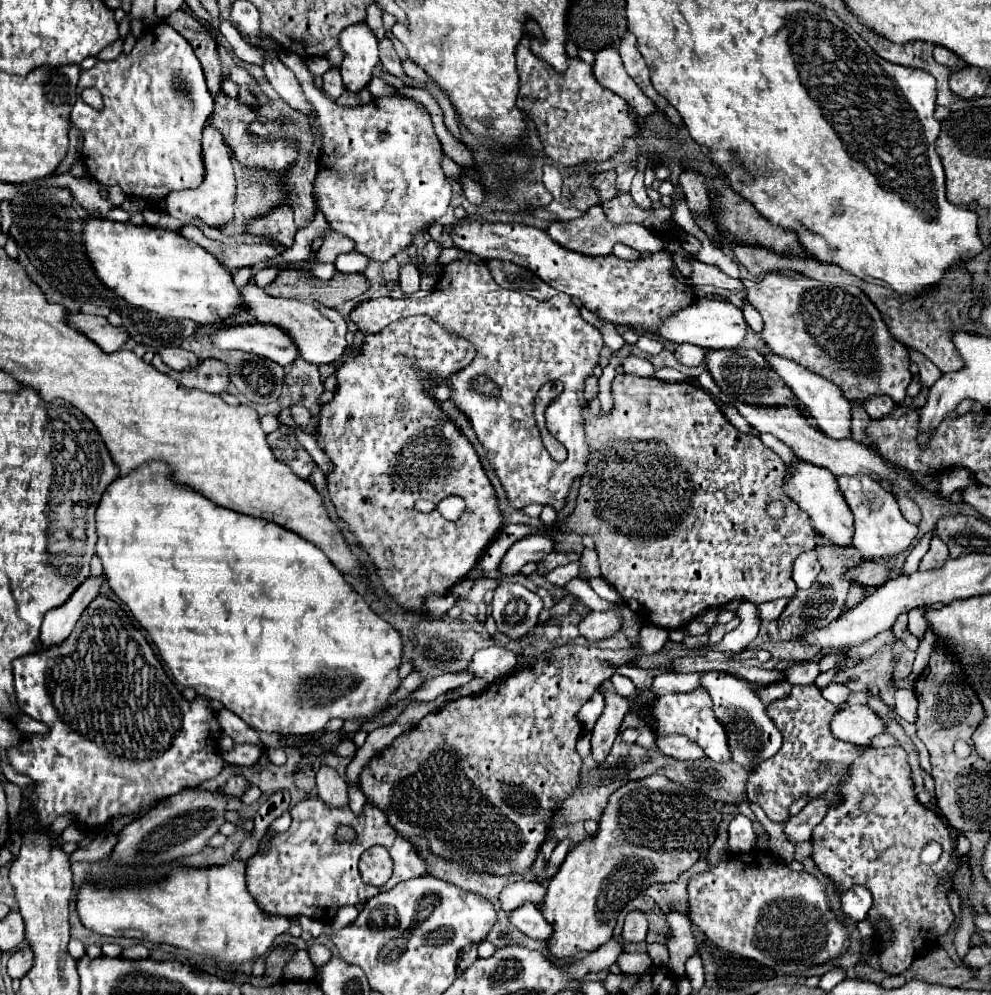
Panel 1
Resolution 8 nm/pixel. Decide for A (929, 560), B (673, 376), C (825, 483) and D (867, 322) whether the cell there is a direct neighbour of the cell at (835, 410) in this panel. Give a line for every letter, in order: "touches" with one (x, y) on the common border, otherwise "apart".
A: apart
B: apart
C: apart
D: touches (813, 372)

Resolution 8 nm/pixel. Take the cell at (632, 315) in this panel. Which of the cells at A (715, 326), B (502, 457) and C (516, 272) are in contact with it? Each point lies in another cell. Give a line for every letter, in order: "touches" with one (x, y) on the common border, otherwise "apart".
A: touches (672, 313)
B: touches (564, 292)
C: touches (526, 268)

